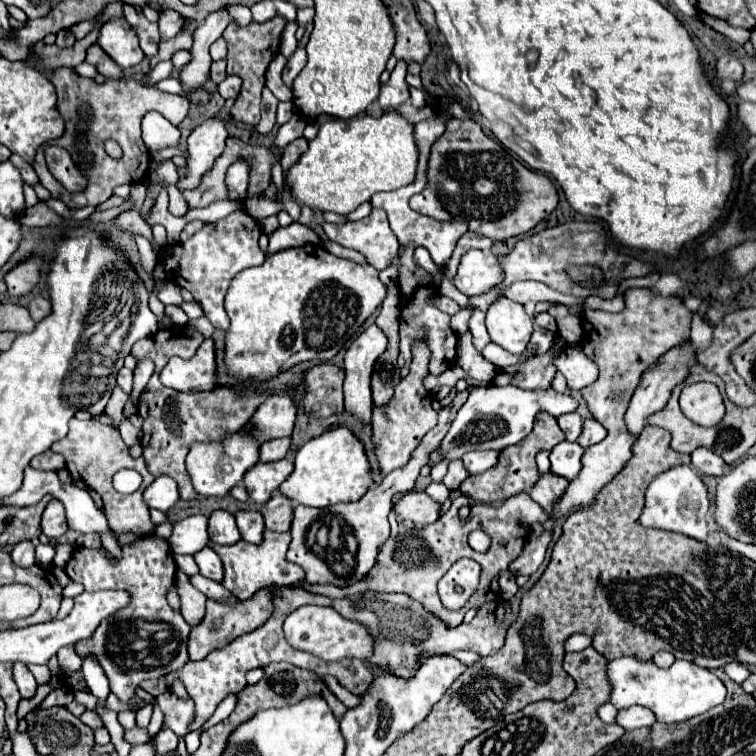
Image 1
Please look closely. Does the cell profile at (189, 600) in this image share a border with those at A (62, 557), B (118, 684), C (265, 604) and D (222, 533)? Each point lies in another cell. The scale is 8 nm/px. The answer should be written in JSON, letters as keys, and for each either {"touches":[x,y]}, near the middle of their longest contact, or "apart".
{"A":"apart","B":{"touches":[185,619]},"C":{"touches":[204,616]},"D":"apart"}

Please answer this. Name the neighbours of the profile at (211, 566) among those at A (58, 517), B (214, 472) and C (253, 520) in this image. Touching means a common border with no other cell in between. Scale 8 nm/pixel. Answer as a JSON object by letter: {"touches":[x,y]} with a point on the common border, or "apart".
{"A":"apart","B":"apart","C":"apart"}

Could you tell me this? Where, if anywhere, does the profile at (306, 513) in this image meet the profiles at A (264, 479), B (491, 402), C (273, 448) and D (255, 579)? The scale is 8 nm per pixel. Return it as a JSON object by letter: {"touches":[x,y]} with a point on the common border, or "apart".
{"A":"apart","B":{"touches":[449,428]},"C":"apart","D":{"touches":[293,561]}}

